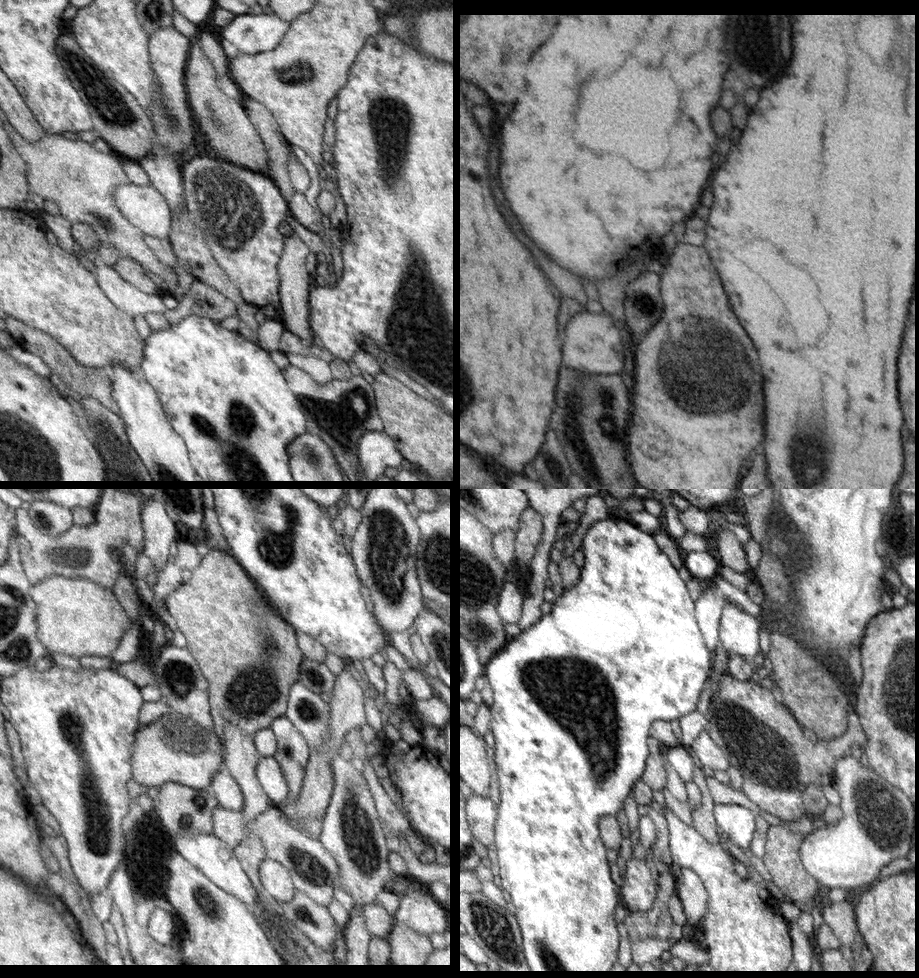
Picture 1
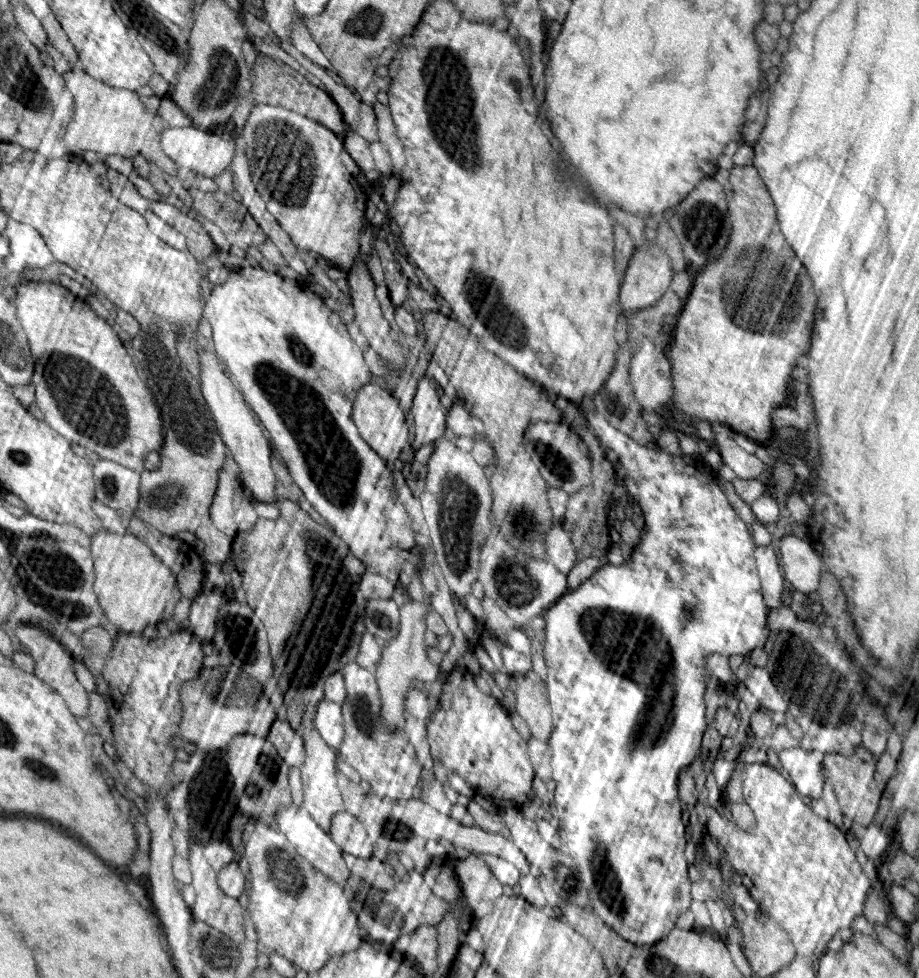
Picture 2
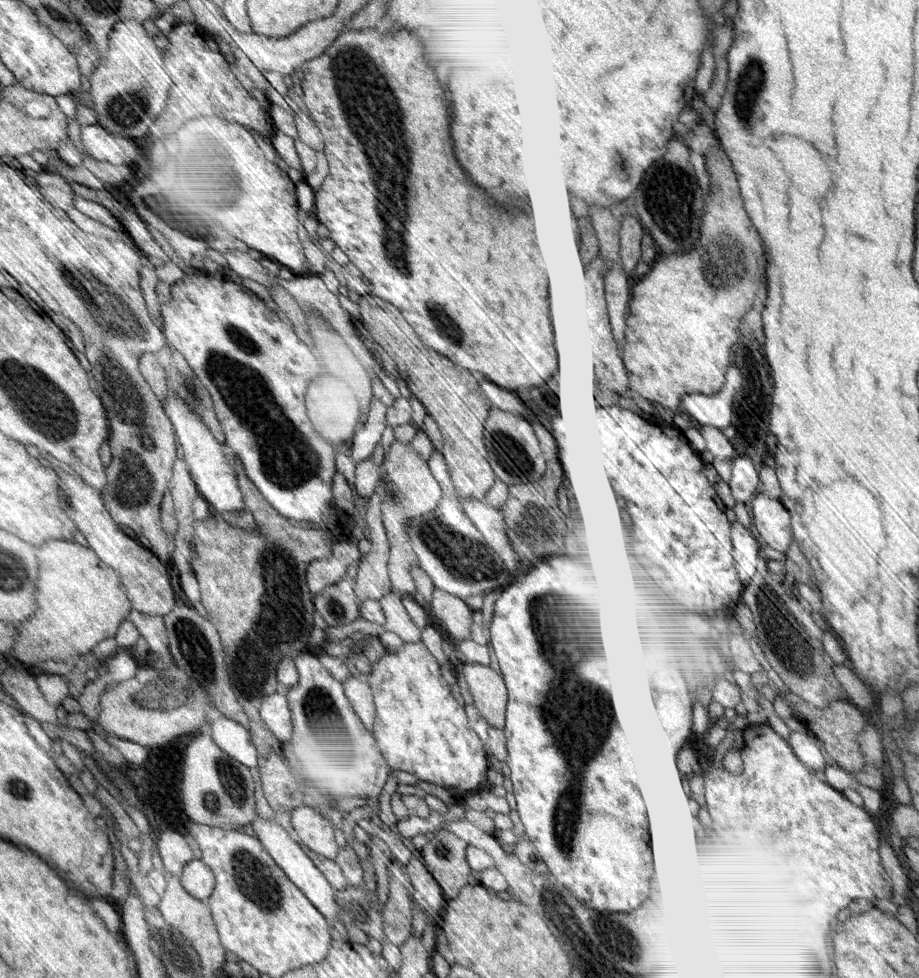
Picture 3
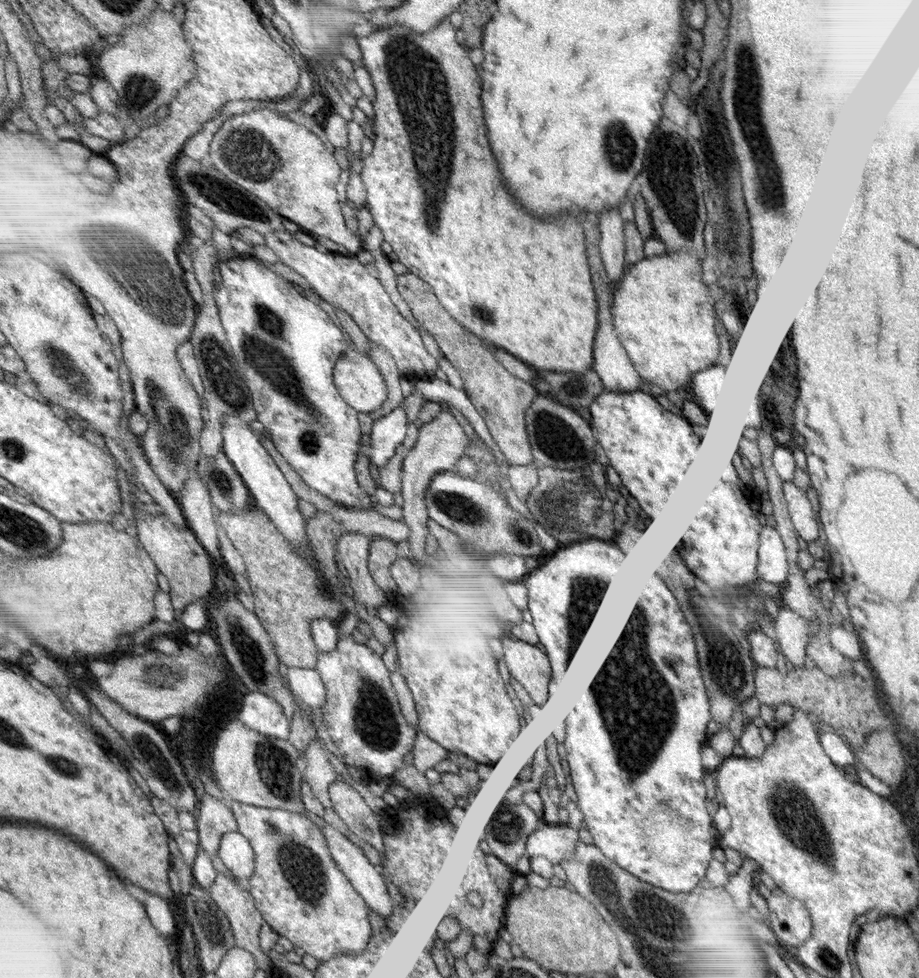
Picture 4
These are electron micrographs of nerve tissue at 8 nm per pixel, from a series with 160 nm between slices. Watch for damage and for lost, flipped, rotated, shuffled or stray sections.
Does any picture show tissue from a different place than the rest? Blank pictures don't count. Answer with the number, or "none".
none

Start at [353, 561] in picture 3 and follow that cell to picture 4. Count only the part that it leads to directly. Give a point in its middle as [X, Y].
[355, 549]

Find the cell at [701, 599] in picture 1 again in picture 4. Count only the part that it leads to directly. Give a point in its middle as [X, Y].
[773, 569]

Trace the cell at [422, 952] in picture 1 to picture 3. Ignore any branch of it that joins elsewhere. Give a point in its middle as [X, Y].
[446, 857]

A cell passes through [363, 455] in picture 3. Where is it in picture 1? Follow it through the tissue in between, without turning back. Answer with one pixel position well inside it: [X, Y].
[378, 451]

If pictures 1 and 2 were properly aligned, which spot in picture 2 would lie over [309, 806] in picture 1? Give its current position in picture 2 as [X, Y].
[375, 756]

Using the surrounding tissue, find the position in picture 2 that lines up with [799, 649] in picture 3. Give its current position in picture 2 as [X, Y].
[818, 685]

